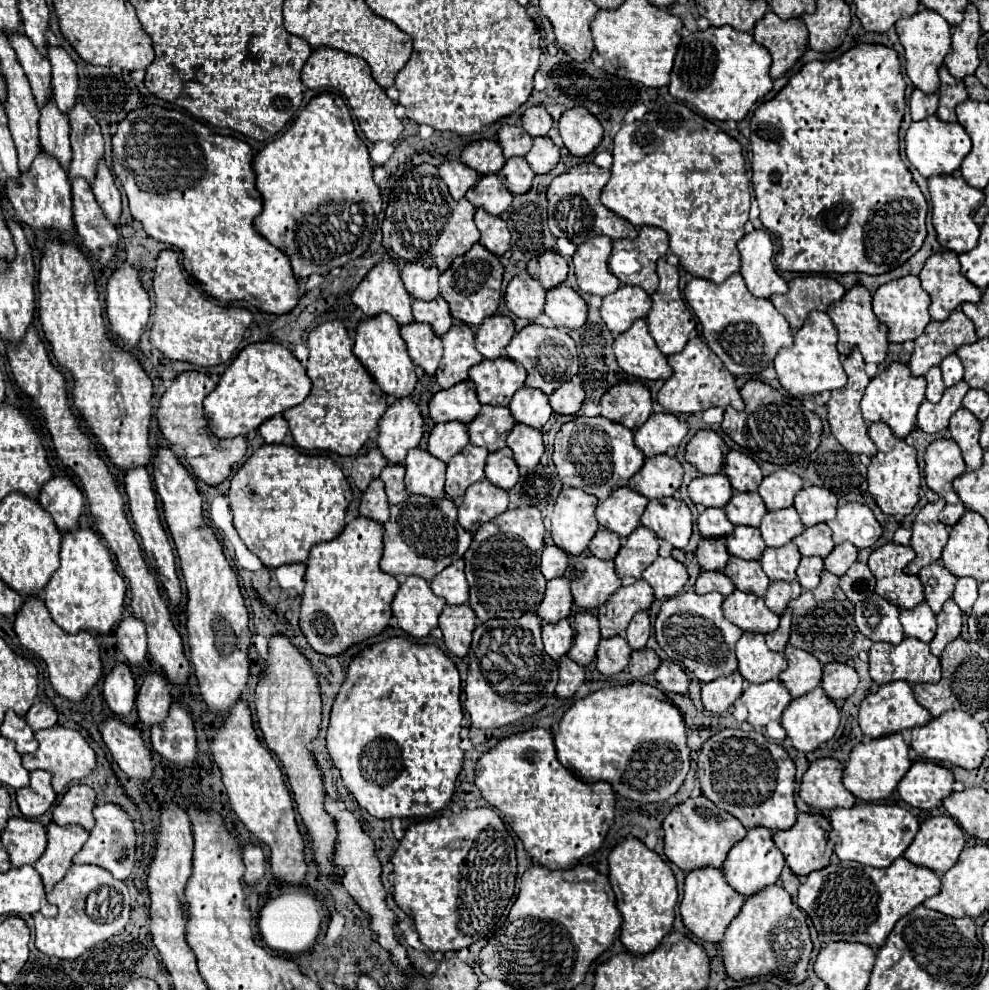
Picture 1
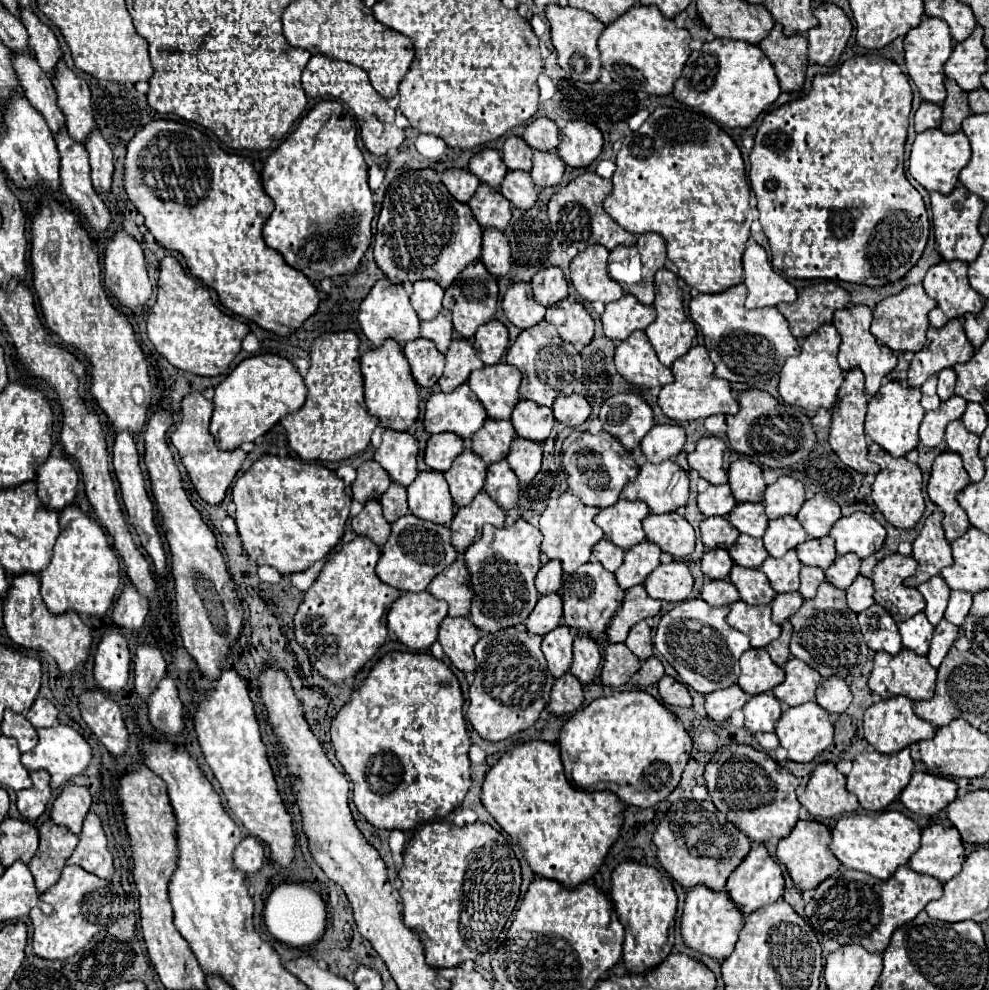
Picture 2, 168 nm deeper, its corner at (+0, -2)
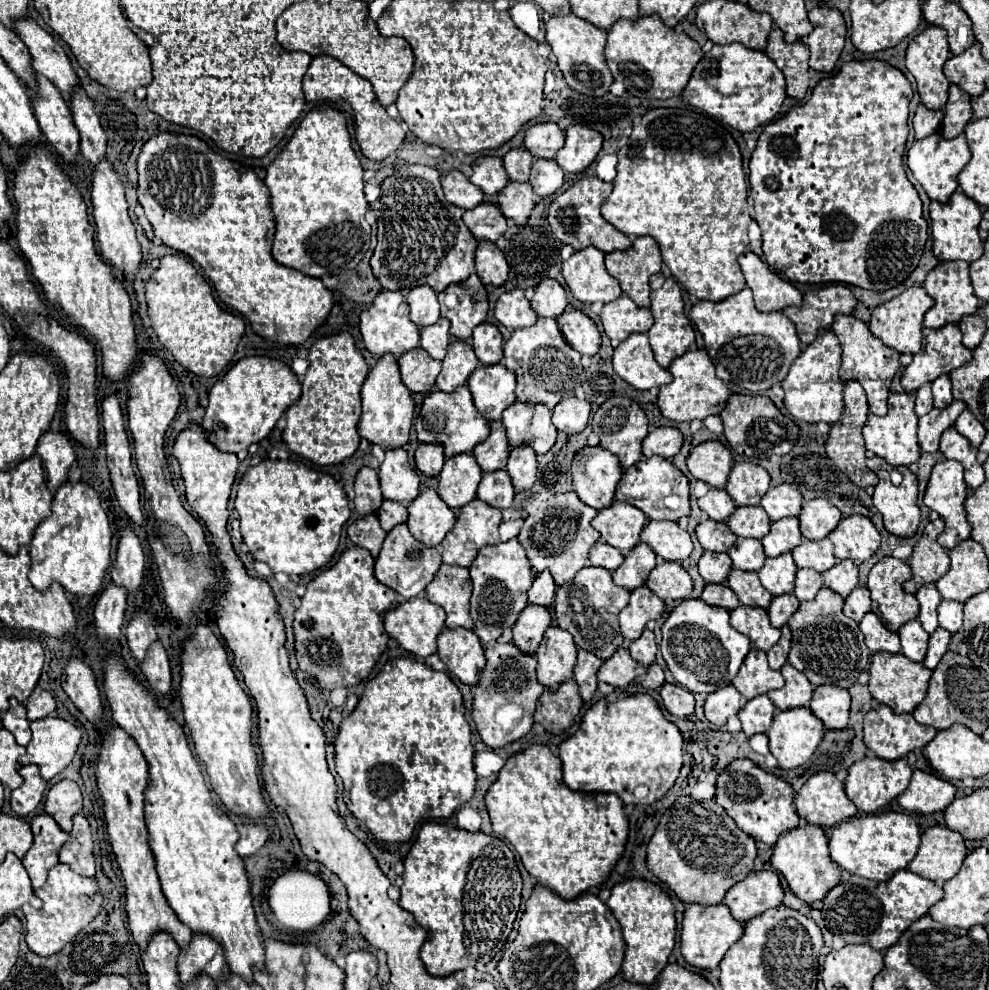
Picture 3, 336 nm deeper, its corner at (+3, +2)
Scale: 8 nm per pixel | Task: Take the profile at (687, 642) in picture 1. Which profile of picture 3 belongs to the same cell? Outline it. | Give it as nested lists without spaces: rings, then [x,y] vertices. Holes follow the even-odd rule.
[[[684,600],[662,624],[660,652],[680,686],[696,694],[710,694],[734,680],[744,656],[750,652],[750,640],[728,624],[728,610],[708,606],[702,600]]]

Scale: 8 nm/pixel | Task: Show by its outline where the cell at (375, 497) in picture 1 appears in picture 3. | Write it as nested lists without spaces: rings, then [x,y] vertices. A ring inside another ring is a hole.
[[[368,514],[368,516],[362,516],[362,518],[354,520],[348,526],[348,538],[352,540],[352,544],[370,550],[370,554],[376,558],[380,548],[382,548],[384,538],[386,538],[386,532],[382,530],[378,516]]]

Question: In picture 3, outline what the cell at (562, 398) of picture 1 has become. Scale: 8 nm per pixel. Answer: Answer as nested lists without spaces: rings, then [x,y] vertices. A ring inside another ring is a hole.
[[[564,398],[556,404],[552,422],[564,434],[578,434],[586,428],[590,416],[590,402],[578,398]]]

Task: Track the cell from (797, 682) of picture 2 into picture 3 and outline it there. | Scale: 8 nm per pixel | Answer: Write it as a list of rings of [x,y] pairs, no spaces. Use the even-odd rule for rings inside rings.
[[[784,664],[782,666],[782,676],[786,680],[784,688],[780,690],[770,690],[768,698],[774,702],[776,708],[780,710],[788,710],[788,708],[798,708],[798,706],[808,706],[814,686],[810,684],[810,680],[804,676],[804,672],[798,672],[792,664]]]

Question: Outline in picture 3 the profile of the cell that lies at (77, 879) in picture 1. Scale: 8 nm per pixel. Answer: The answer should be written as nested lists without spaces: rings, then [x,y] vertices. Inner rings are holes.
[[[58,864],[56,868],[52,868],[46,884],[38,888],[34,894],[44,902],[44,906],[40,910],[32,906],[26,906],[22,910],[28,920],[26,922],[26,944],[38,956],[52,956],[60,952],[82,928],[86,928],[100,914],[102,902],[104,902],[98,882],[94,878],[76,874],[68,864]]]

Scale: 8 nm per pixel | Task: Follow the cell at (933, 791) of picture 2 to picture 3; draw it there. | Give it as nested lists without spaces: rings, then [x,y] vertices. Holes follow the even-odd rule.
[[[914,770],[908,788],[898,796],[898,804],[906,812],[934,814],[944,810],[956,796],[956,786],[934,774]]]

